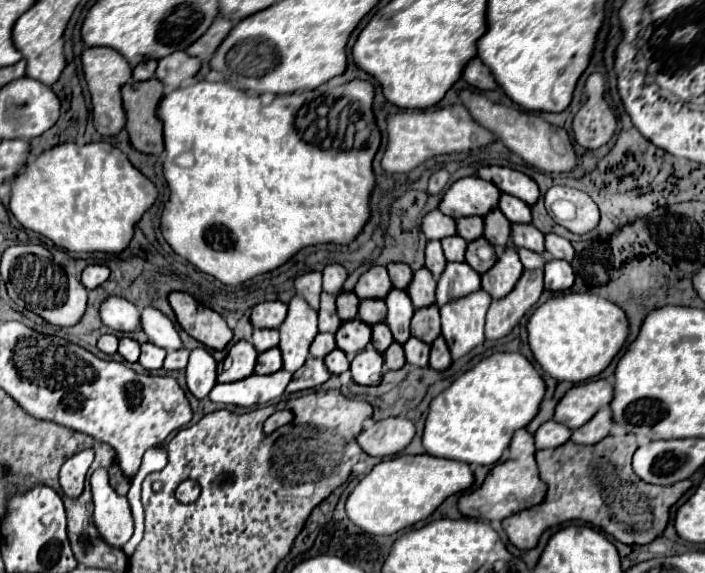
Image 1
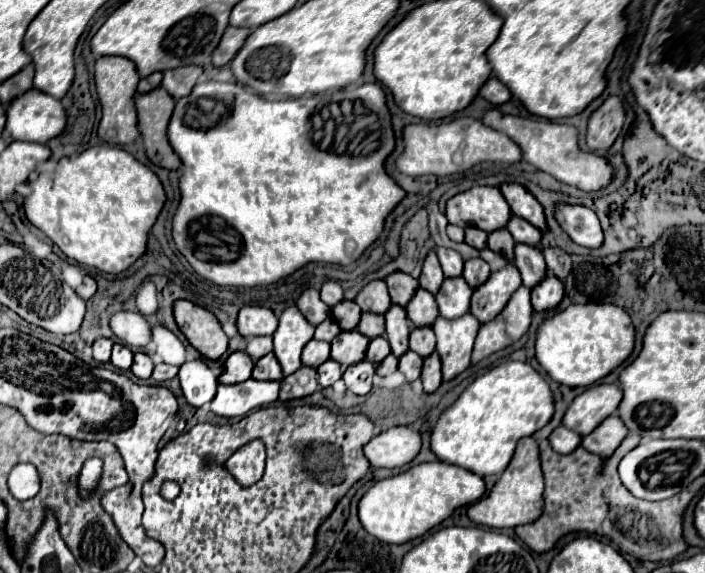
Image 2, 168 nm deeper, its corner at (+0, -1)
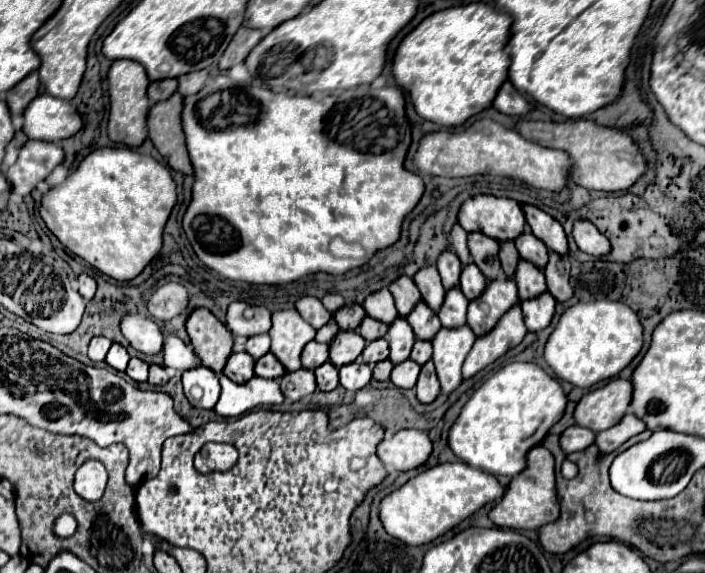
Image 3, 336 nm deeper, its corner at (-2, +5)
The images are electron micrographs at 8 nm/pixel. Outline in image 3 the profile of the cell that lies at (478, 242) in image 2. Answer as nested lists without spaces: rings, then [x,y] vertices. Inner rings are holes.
[[[471,232],[469,252],[471,252],[473,262],[479,266],[479,270],[485,274],[487,280],[495,280],[501,276],[501,264],[497,258],[499,242],[495,238],[485,236],[483,232]]]

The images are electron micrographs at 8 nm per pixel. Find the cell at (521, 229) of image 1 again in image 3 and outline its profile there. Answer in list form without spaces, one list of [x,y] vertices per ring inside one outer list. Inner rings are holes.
[[[519,260],[519,266],[517,266],[517,272],[515,272],[515,282],[517,282],[517,288],[519,288],[519,298],[521,300],[527,300],[527,298],[533,298],[541,292],[545,292],[545,274],[539,266],[531,264],[529,260]]]

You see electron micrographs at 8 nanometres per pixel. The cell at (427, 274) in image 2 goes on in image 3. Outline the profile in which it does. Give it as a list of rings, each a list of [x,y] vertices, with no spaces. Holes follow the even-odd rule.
[[[425,266],[421,268],[415,276],[413,276],[423,300],[437,312],[443,304],[443,298],[445,298],[445,288],[441,284],[441,276],[437,272],[435,266]]]

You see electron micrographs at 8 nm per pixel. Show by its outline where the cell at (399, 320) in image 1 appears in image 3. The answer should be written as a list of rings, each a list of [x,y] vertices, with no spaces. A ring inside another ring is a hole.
[[[397,316],[391,324],[389,324],[389,330],[387,330],[387,336],[385,336],[391,344],[391,354],[389,354],[389,360],[393,364],[399,364],[403,362],[405,358],[409,358],[411,354],[411,348],[415,344],[415,334],[413,334],[413,328],[409,326],[409,322],[403,318],[403,316]]]

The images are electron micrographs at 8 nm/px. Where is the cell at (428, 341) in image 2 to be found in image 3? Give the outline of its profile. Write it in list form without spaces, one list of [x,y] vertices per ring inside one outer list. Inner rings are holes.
[[[417,340],[415,346],[413,346],[413,352],[411,352],[411,358],[417,362],[417,364],[425,364],[433,354],[433,346],[429,340]]]

